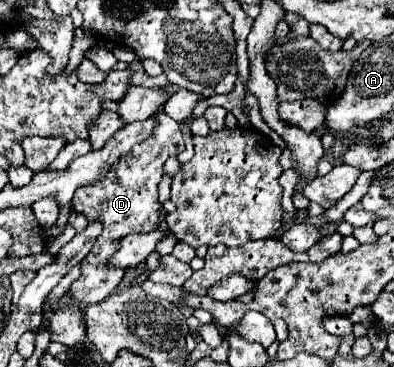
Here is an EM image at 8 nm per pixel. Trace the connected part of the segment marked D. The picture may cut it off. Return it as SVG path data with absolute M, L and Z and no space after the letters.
M157 113L159 127L153 131L151 139L135 145L127 157L119 161L119 165L111 167L111 171L91 187L81 187L75 193L73 209L87 217L87 221L101 221L103 231L97 237L91 253L81 262L81 275L75 280L68 293L70 299L77 304L93 304L103 301L109 293L114 293L126 270L108 266L111 255L119 251L121 239L129 233L147 233L157 227L159 217L159 201L157 201L157 185L163 177L163 165L171 155L179 155L185 149L183 133L179 123L165 113Z

